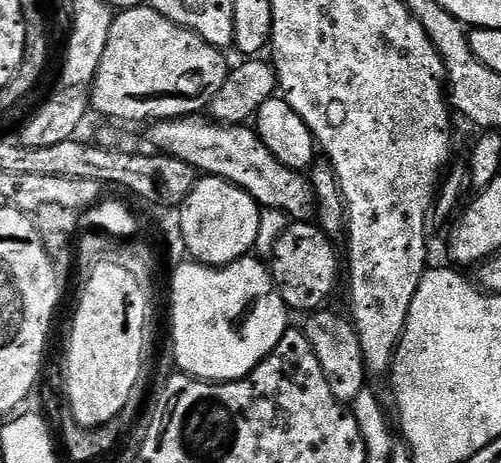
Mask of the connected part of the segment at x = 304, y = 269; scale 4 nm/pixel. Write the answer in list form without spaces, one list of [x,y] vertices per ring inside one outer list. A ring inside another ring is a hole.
[[[292,222],[278,238],[270,259],[272,281],[284,305],[293,313],[311,314],[328,300],[336,288],[336,279],[342,276],[342,260],[336,257],[336,248],[327,232],[316,222]]]

